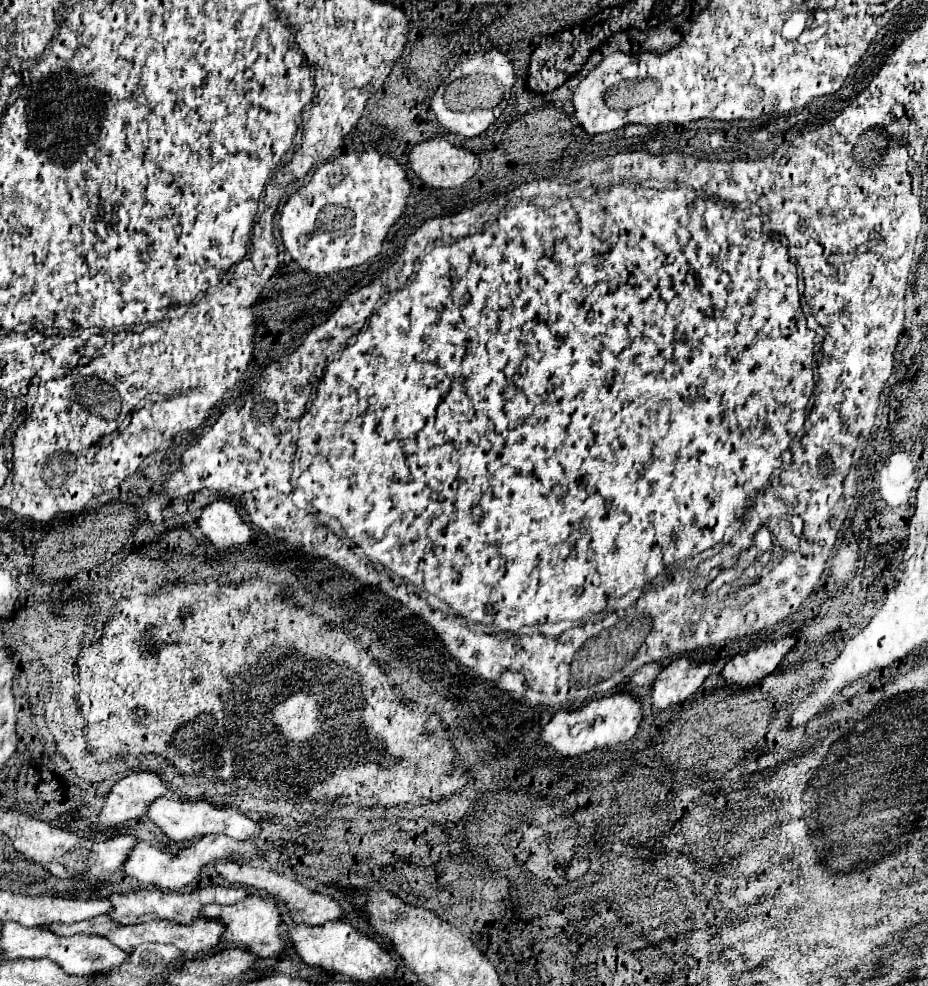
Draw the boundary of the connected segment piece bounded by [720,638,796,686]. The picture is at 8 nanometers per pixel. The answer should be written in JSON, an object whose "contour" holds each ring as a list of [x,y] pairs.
{"contour":[[[784,638],[780,642],[760,646],[744,656],[736,656],[724,666],[720,676],[728,686],[750,686],[752,682],[768,676],[794,644],[796,638]]]}

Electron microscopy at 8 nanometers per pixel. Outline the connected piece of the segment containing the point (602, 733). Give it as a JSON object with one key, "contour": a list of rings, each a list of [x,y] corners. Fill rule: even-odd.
{"contour":[[[614,694],[608,698],[598,698],[576,712],[560,710],[542,728],[540,742],[552,754],[558,754],[562,758],[578,758],[592,750],[608,750],[624,744],[636,734],[640,718],[642,718],[642,710],[636,698],[632,698],[630,694]]]}

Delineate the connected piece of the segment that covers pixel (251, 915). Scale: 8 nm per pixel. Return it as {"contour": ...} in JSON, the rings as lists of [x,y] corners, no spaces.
{"contour":[[[252,894],[246,900],[242,900],[242,902],[234,904],[234,906],[228,906],[228,908],[206,906],[202,916],[206,916],[206,918],[222,918],[224,924],[226,924],[224,940],[226,942],[234,942],[236,946],[248,948],[248,950],[252,950],[260,958],[278,956],[282,952],[282,948],[284,948],[282,930],[280,930],[284,926],[284,920],[282,920],[280,908],[278,908],[274,898],[262,898],[258,894]]]}

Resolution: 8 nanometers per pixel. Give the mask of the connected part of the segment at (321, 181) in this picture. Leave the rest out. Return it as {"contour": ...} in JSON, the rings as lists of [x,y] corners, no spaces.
{"contour":[[[340,154],[332,162],[318,166],[312,180],[300,186],[284,204],[278,220],[282,244],[290,258],[308,274],[348,270],[380,252],[386,232],[406,206],[408,194],[406,170],[388,154]]]}

